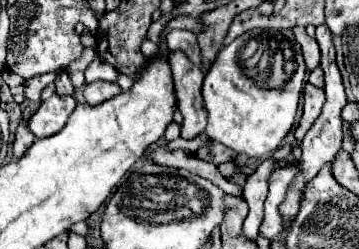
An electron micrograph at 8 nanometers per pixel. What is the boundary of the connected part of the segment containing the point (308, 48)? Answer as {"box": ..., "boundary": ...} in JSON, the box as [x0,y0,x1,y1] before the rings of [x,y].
{"box":[293,27,321,71],"boundary":[[[295,27],[293,33],[295,33],[297,41],[301,43],[301,49],[303,49],[303,57],[305,57],[307,69],[313,71],[315,67],[319,67],[319,61],[321,61],[321,53],[319,53],[317,41],[305,33],[305,27]]]}

